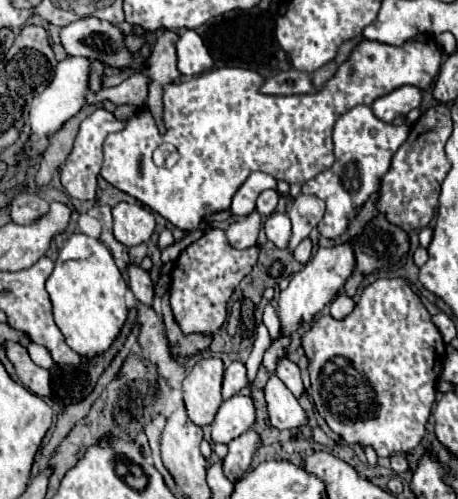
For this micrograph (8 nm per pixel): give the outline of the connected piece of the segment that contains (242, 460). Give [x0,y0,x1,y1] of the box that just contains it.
[223,430,259,482]

